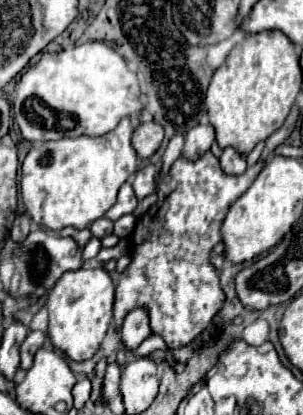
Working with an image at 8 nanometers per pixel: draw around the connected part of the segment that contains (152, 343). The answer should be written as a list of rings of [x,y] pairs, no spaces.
[[[152,333],[150,337],[146,337],[146,339],[140,343],[140,347],[136,347],[134,351],[130,351],[130,353],[128,353],[128,359],[134,359],[134,357],[146,357],[146,355],[150,355],[150,353],[158,351],[158,349],[168,351],[168,345],[164,343],[164,339],[162,339],[160,335]]]

